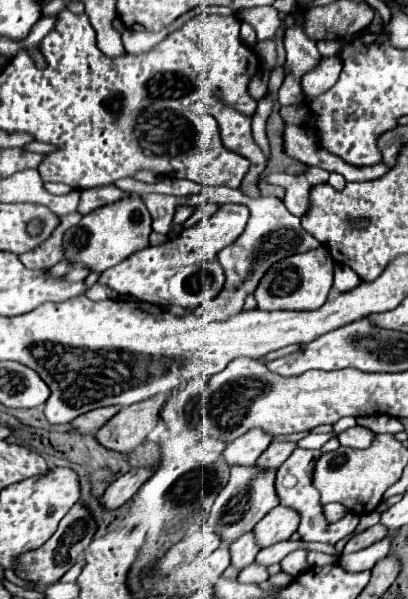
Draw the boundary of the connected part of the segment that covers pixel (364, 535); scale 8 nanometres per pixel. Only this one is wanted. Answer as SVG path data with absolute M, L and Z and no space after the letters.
M377 523L377 525L369 527L369 529L357 533L357 535L345 545L343 553L353 553L353 551L359 551L359 549L365 549L365 547L369 547L369 545L381 541L387 533L389 533L389 531L387 531L385 527L381 527L381 523Z

